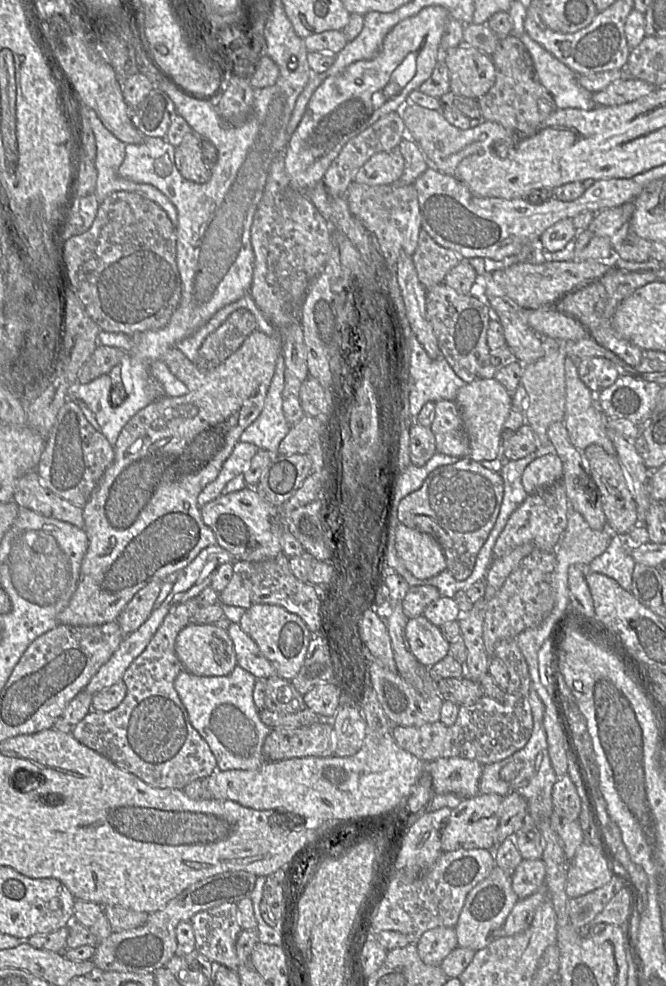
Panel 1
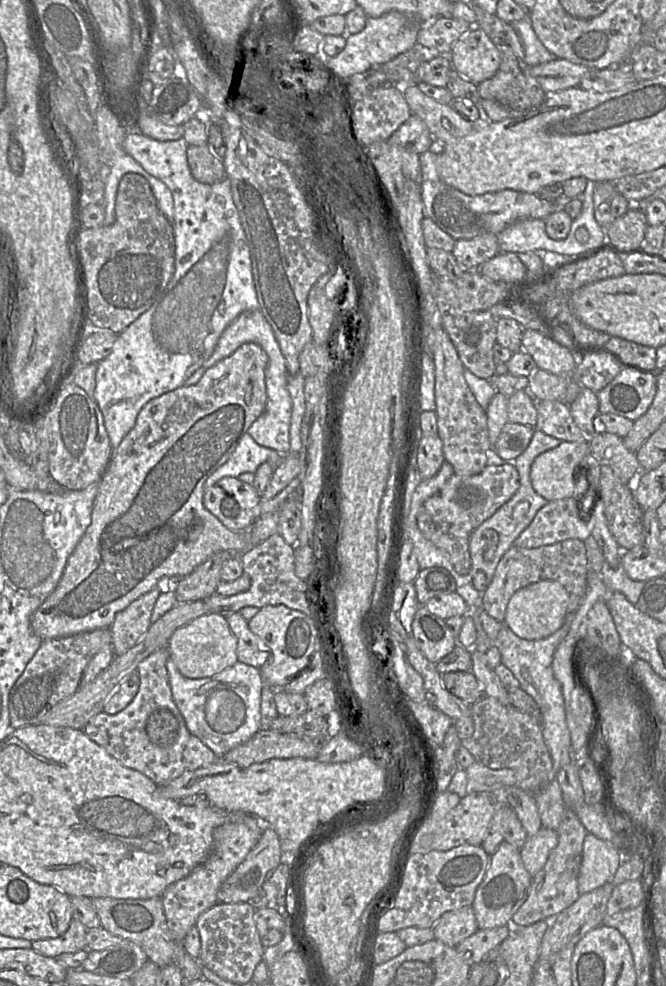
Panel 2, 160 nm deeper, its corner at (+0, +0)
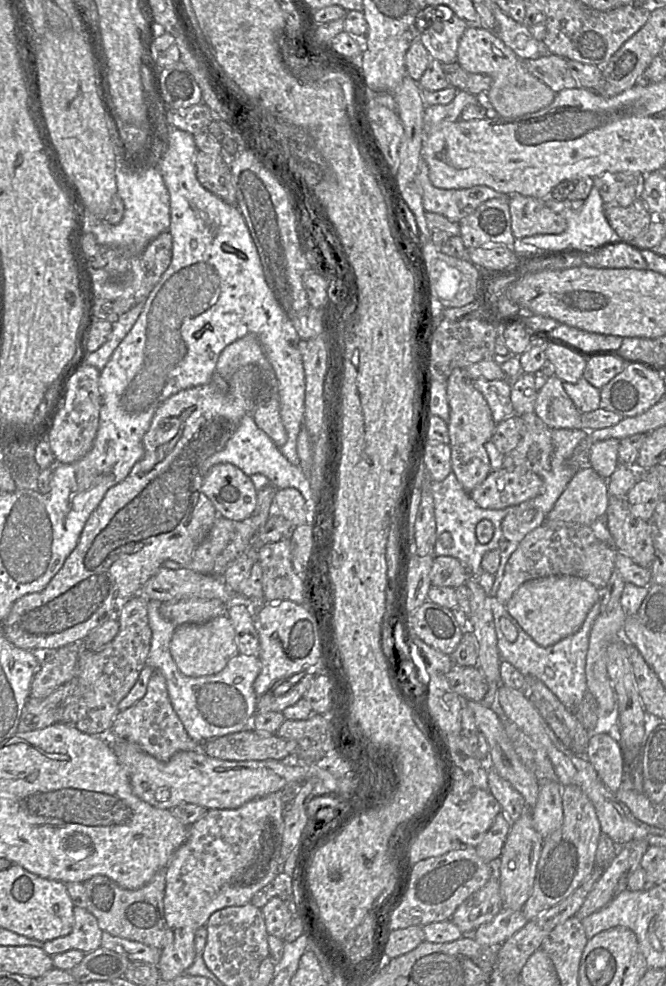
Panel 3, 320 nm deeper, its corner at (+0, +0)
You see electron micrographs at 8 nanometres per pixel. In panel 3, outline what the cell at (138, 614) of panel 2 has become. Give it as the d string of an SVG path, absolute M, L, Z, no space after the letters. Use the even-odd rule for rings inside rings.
M135 595L121 609L119 631L114 639L99 651L83 649L78 660L77 686L61 706L58 723L68 724L78 730L95 736L107 737L113 721L119 713L119 702L136 683L140 672L147 666L152 632L148 623L149 600Z

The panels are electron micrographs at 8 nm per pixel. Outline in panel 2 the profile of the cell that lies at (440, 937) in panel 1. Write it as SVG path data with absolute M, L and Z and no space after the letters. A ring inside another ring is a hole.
M471 906L446 912L432 929L436 940L451 947L456 947L479 930Z

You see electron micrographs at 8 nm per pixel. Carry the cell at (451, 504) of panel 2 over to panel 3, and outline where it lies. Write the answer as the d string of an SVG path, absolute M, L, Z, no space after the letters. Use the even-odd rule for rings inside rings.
M502 468L491 471L469 495L480 508L500 510L535 498L542 487L543 479L536 473Z

